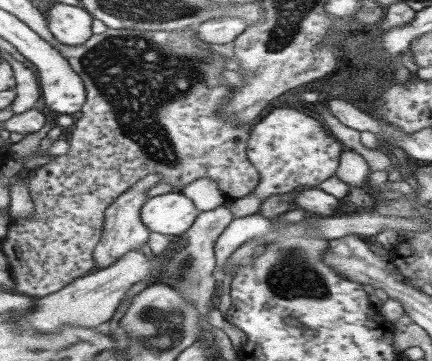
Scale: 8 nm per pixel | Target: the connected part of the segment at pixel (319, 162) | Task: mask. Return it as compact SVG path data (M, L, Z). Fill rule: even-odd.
M274 109L270 115L266 115L260 123L252 127L251 133L246 144L246 155L250 163L256 167L259 175L259 184L255 191L246 198L237 199L230 208L234 218L243 218L256 214L260 209L262 200L270 195L290 193L292 190L305 188L316 188L326 179L334 176L339 165L342 150L342 142L338 141L325 125L317 117L312 117L301 109Z

